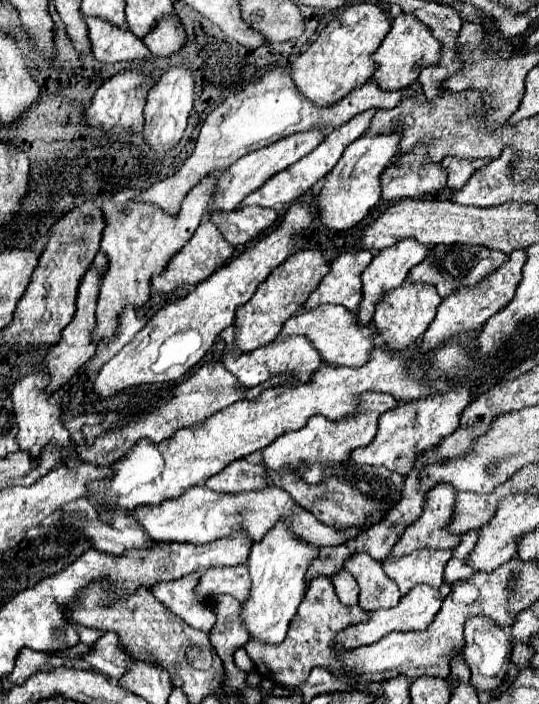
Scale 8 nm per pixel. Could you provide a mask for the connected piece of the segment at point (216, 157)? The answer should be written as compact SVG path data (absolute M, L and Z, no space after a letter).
M277 66L277 68L269 70L259 80L245 86L241 92L245 98L227 96L213 112L209 112L209 116L205 118L205 122L201 126L195 152L185 160L185 164L173 176L149 186L137 200L145 200L151 204L157 204L159 208L167 208L169 212L175 212L191 186L195 186L209 172L227 170L235 160L239 160L247 152L265 148L293 132L321 128L321 124L341 126L347 120L351 120L355 114L361 114L369 108L395 108L407 96L405 90L385 92L385 90L381 90L381 86L375 80L367 80L363 86L351 90L339 102L335 102L331 106L317 106L297 90L297 86L291 78L291 66L287 66L287 68Z

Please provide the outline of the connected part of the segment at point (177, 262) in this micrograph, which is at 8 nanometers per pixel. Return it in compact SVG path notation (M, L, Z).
M203 220L201 226L195 230L193 238L177 254L171 256L171 260L167 262L163 272L153 276L151 286L153 286L153 290L161 290L167 294L167 292L173 292L181 284L199 284L201 280L209 278L219 266L223 266L231 258L231 254L233 254L233 244L229 244L221 236L219 228L211 220Z

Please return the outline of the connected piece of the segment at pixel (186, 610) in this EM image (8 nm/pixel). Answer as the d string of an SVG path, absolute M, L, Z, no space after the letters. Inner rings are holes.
M193 572L185 578L171 580L171 582L159 582L151 588L153 596L163 602L175 616L191 624L193 628L199 628L203 632L209 632L215 624L215 614L211 612L209 604L199 604L193 596L193 588L199 582L199 572Z

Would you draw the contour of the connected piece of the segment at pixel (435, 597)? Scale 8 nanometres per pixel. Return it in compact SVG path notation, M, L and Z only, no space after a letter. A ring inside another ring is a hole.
M443 583L439 588L433 588L433 586L417 586L413 588L413 592L409 592L407 596L401 598L401 602L395 606L395 608L389 608L389 610L377 610L377 612L371 612L371 618L369 622L361 622L361 624L355 624L355 626L349 626L347 630L343 630L337 638L335 638L335 644L337 646L343 646L347 650L353 650L357 646L367 646L367 644L373 644L377 640L381 640L383 636L387 636L389 632L421 632L425 630L435 614L439 612L441 608L441 602L451 592L451 587Z

